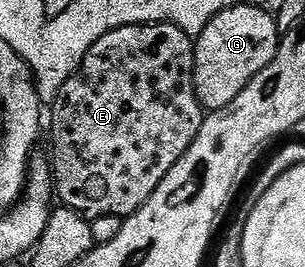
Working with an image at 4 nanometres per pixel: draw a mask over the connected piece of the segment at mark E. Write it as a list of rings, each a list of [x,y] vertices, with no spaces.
[[[150,22],[147,26],[117,28],[105,36],[101,36],[101,40],[97,40],[97,44],[93,44],[93,48],[89,48],[85,60],[75,69],[75,73],[69,76],[69,80],[61,88],[61,92],[55,97],[49,110],[49,122],[51,118],[49,161],[57,198],[63,201],[60,203],[66,209],[76,210],[78,214],[82,214],[88,220],[101,216],[117,216],[125,219],[130,214],[136,214],[145,204],[145,200],[149,200],[149,196],[153,196],[153,192],[157,192],[157,188],[161,184],[161,180],[165,180],[169,168],[173,168],[173,164],[177,164],[177,160],[181,160],[181,156],[185,156],[185,152],[189,152],[189,144],[193,144],[193,140],[197,140],[197,132],[201,132],[204,117],[204,108],[199,103],[199,97],[195,91],[195,44],[192,35],[186,34],[171,22]]]

